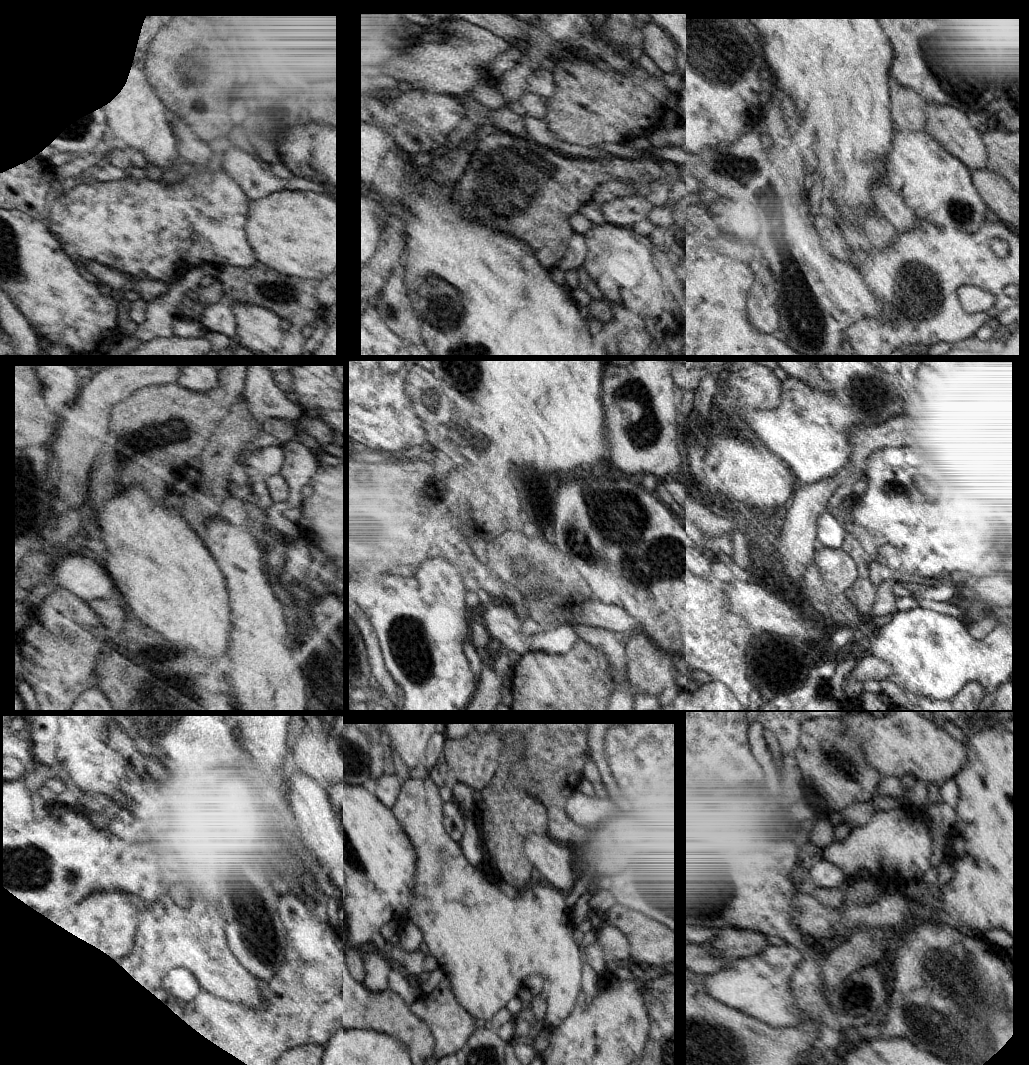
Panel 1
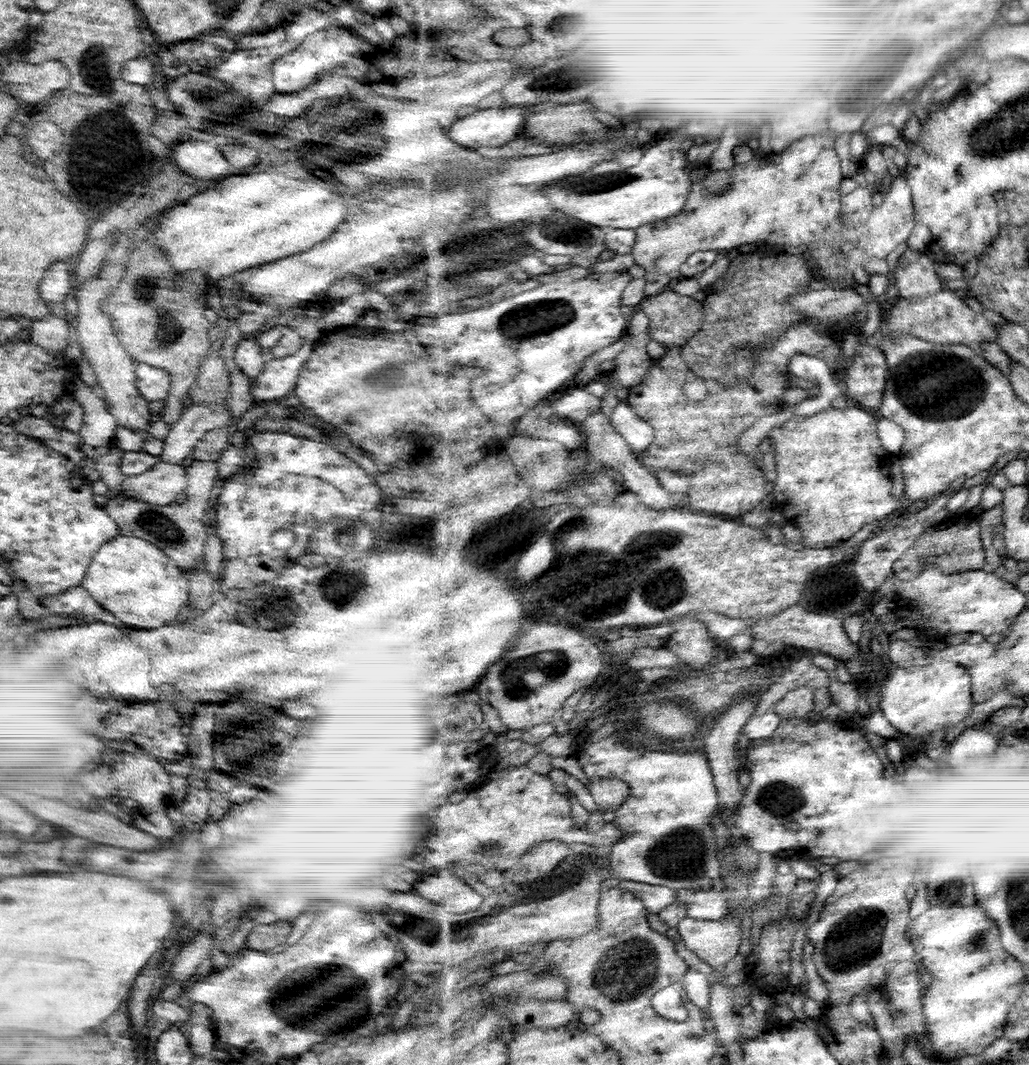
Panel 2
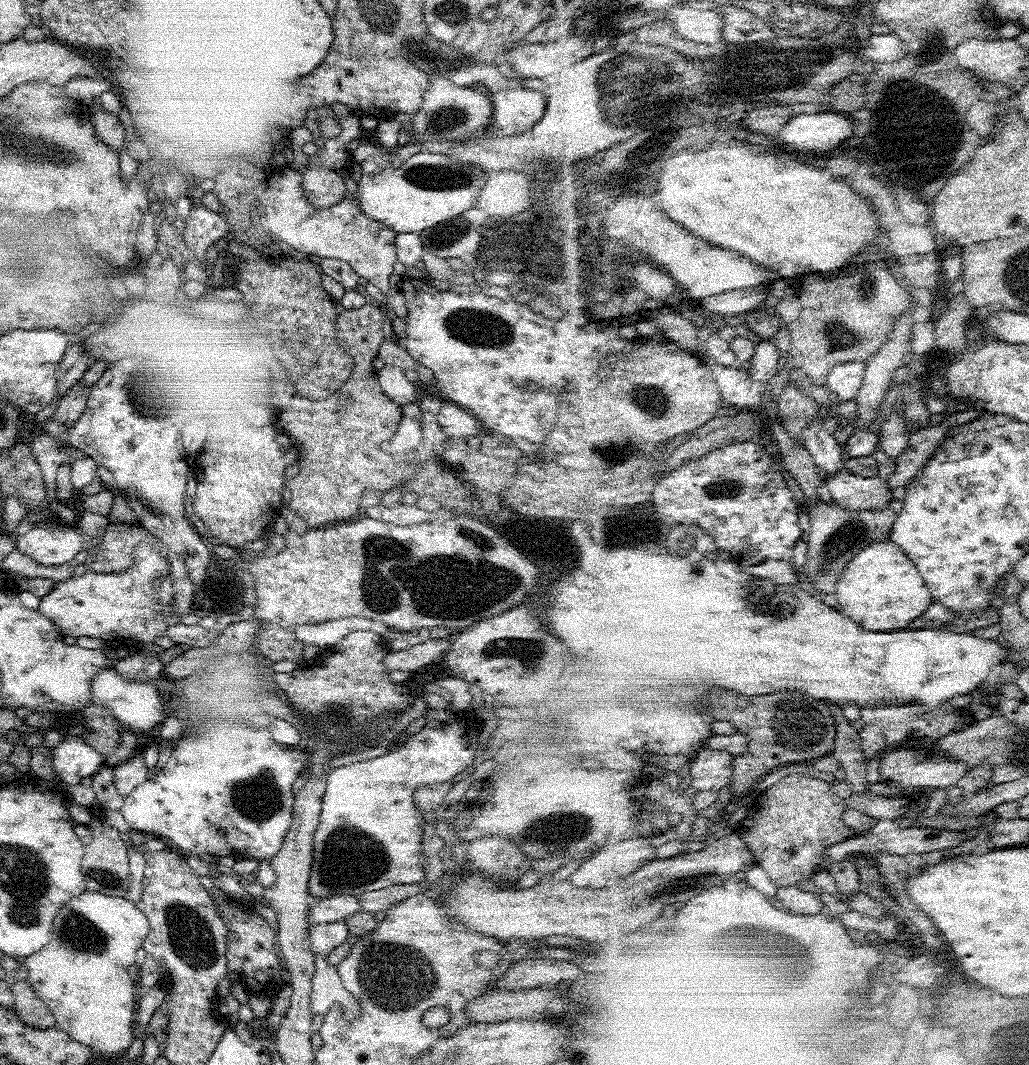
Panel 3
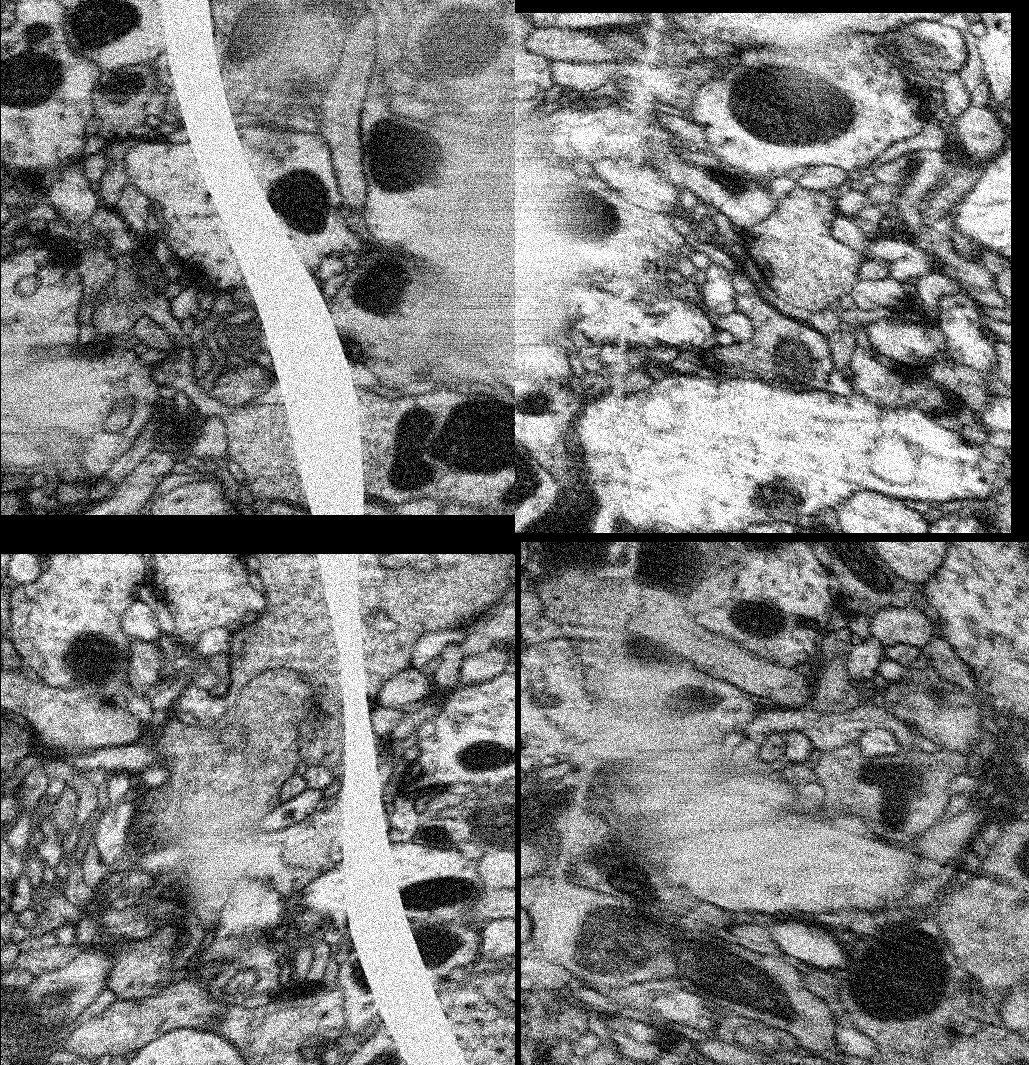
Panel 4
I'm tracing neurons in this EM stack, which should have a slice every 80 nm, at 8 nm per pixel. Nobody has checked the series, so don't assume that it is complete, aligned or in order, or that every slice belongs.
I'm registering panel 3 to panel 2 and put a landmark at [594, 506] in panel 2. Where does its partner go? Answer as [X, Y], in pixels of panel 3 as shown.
[441, 517]

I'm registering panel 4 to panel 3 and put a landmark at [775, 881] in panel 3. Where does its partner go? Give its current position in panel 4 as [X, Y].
[800, 192]

